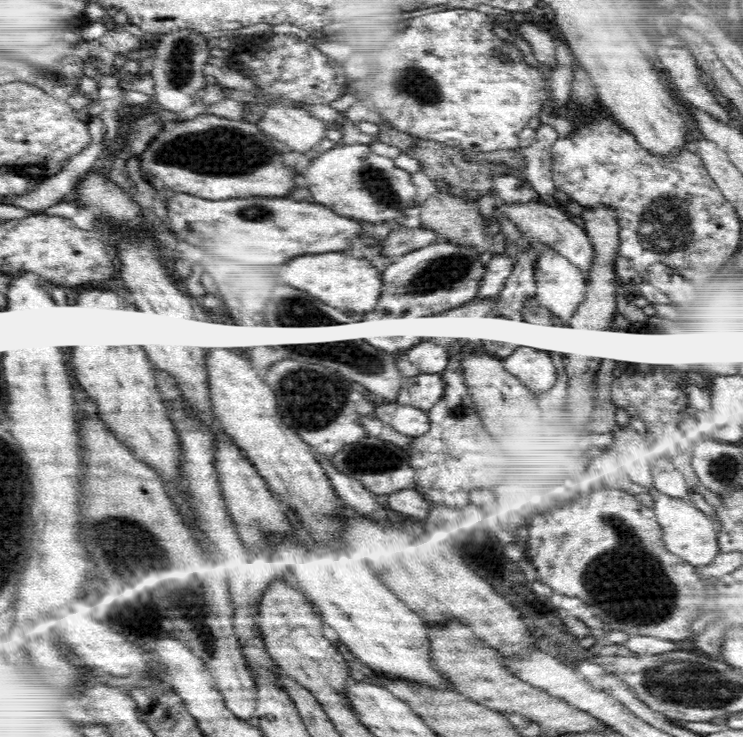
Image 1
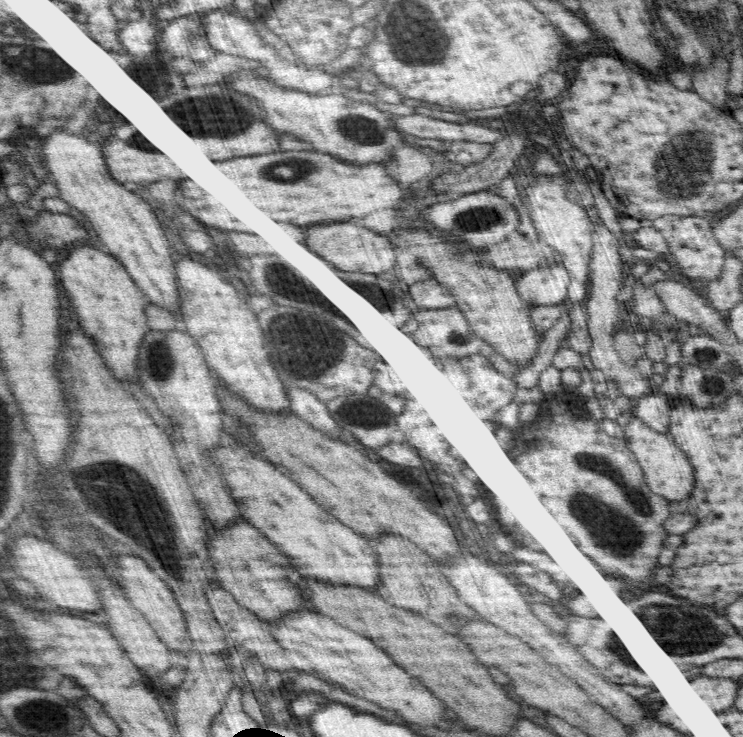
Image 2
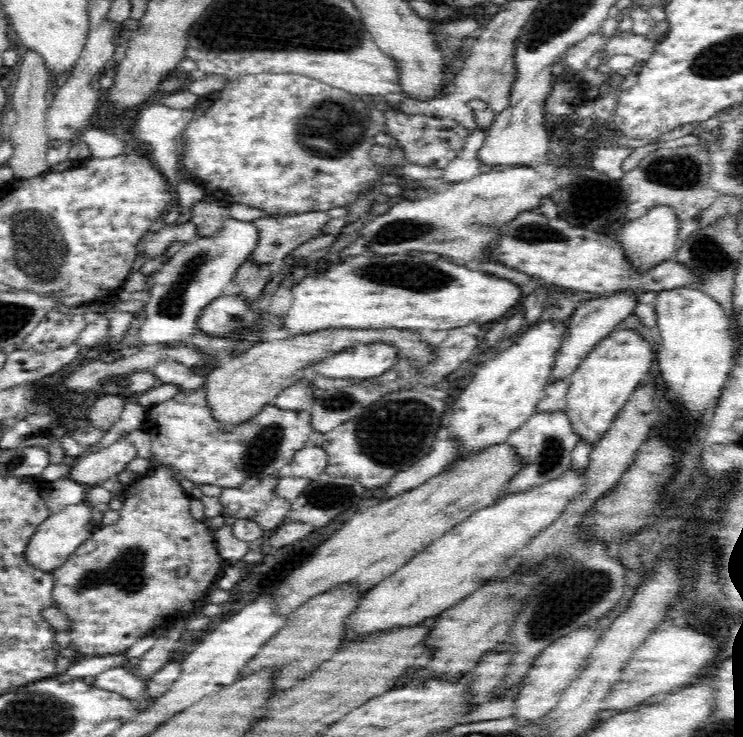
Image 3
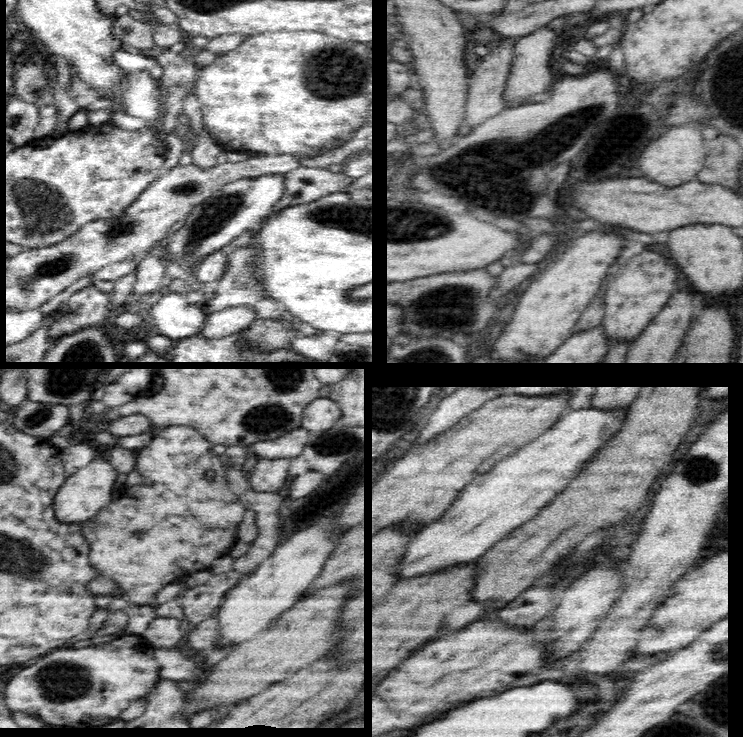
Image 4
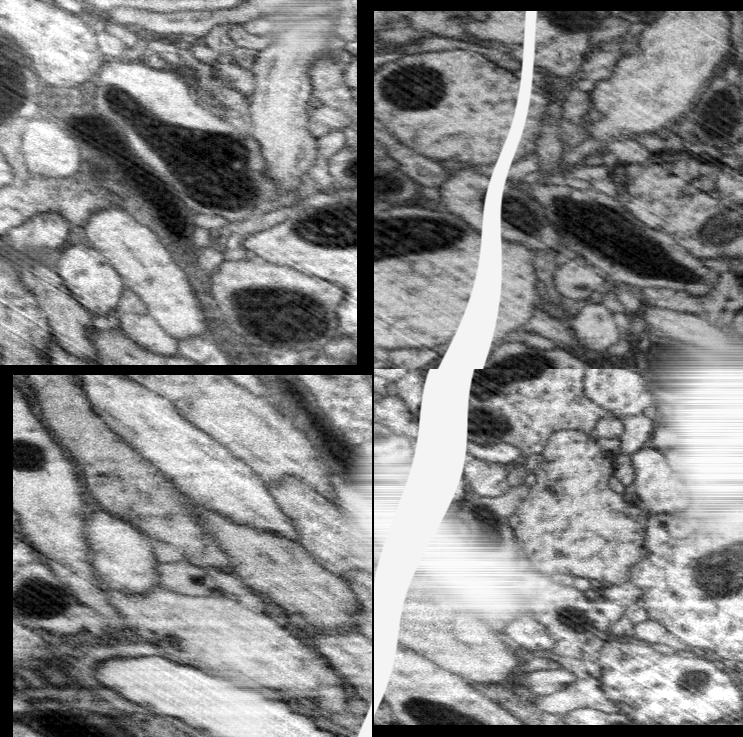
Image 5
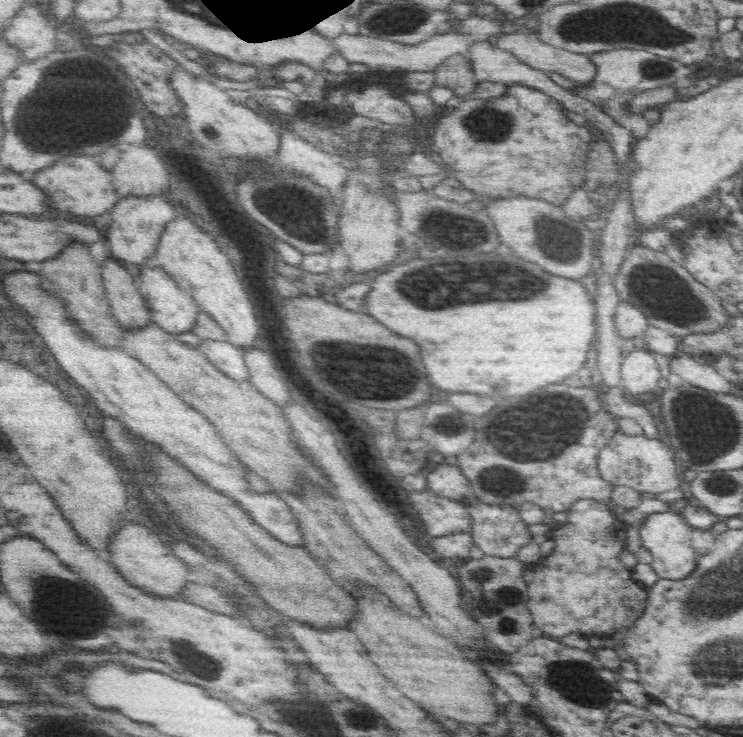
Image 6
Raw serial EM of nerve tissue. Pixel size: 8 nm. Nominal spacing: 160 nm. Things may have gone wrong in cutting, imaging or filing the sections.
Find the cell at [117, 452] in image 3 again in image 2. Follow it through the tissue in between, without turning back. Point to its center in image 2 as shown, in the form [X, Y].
[607, 272]

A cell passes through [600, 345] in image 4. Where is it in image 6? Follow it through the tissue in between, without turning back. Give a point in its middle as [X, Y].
[224, 356]

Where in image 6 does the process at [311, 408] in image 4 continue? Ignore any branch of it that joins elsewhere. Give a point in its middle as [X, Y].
[449, 482]

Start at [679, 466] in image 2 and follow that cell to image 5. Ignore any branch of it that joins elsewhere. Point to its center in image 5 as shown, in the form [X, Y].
[663, 491]

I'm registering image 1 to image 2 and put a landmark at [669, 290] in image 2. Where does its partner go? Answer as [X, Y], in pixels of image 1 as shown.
[658, 369]

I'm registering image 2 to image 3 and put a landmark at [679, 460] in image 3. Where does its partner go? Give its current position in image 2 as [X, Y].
[26, 357]

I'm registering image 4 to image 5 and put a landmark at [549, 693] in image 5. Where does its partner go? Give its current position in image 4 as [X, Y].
[204, 692]

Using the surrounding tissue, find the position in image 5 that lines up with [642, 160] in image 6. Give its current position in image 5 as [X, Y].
[586, 111]

